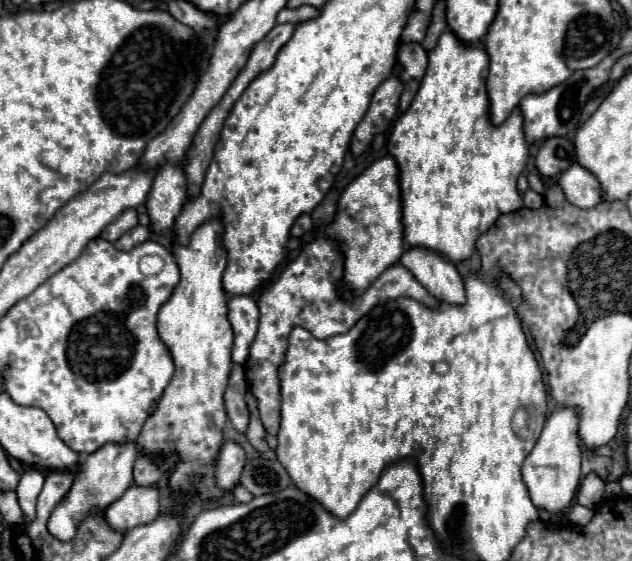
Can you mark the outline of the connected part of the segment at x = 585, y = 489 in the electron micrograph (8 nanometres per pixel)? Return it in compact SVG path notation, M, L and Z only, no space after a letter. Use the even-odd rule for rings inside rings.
M590 473L580 485L580 491L576 495L576 503L590 507L590 509L596 509L596 505L602 499L604 499L604 481L600 477L596 477L594 473Z

